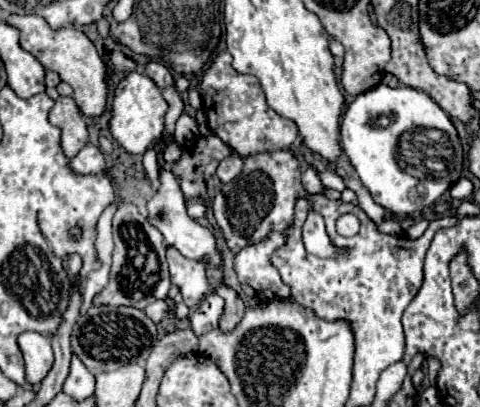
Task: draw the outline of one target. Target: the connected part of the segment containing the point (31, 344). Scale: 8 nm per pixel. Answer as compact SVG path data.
M25 331L17 337L17 345L25 357L27 381L31 385L41 383L53 365L53 353L51 353L49 339L43 337L41 333Z

